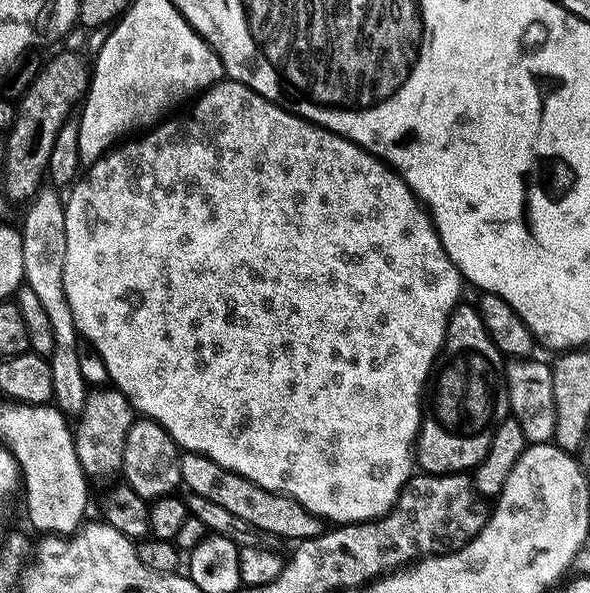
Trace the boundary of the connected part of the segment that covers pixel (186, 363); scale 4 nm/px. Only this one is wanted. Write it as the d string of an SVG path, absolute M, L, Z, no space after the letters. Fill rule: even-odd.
M224 79L211 86L210 89L206 89L204 93L200 93L198 97L194 98L191 107L192 109L183 118L172 116L170 119L164 119L142 135L124 140L108 149L102 157L90 162L82 176L70 186L71 194L65 197L67 210L62 210L61 216L65 227L63 282L65 283L65 299L69 299L69 311L73 311L73 323L77 327L80 338L90 348L95 349L97 355L101 355L101 359L105 359L110 384L126 395L136 414L160 424L175 440L180 450L205 455L209 459L213 459L213 463L257 483L257 487L261 487L265 491L273 491L283 494L284 497L291 497L298 505L305 507L305 511L309 511L314 517L318 517L324 522L335 525L352 525L355 521L375 521L394 507L395 502L399 500L399 492L406 487L407 481L413 475L413 466L416 464L415 438L419 435L419 424L423 422L425 416L425 390L428 388L429 378L436 368L439 352L443 349L443 340L447 334L447 324L451 318L451 312L454 311L456 305L460 304L462 297L459 296L462 295L463 289L465 290L464 279L457 271L453 259L449 259L449 255L445 255L445 247L437 235L435 223L431 220L431 214L427 212L423 202L403 182L399 173L368 149L362 149L356 141L345 139L339 133L323 129L311 121L306 121L304 117L298 117L290 109L284 109L282 105L275 105L257 91L245 87L234 79Z

